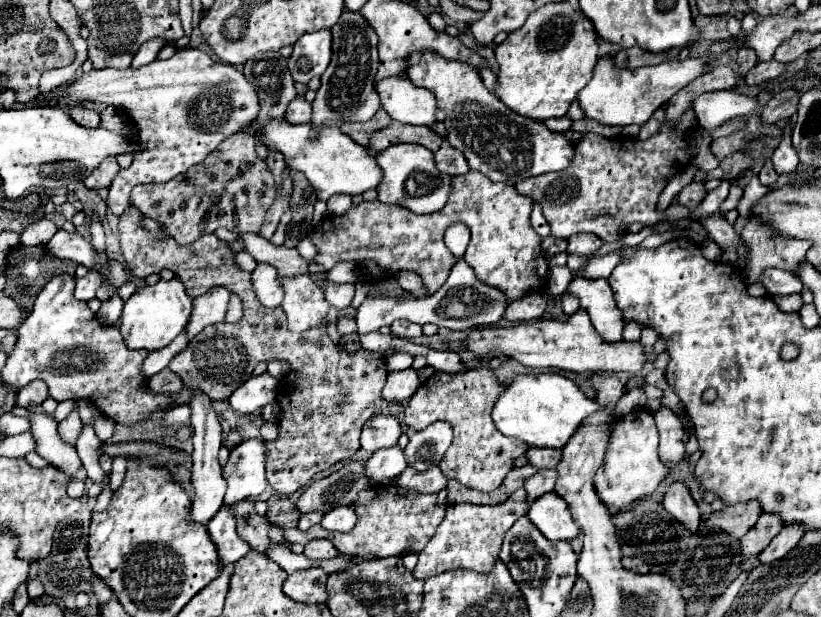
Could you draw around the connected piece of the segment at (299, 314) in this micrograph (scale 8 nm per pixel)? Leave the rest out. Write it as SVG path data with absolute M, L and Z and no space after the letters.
M297 274L293 278L279 280L285 294L281 308L287 314L289 330L303 332L319 324L327 316L329 304L325 302L323 290L307 274Z

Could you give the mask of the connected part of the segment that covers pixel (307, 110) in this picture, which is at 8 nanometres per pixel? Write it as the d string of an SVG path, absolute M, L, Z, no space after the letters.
M303 94L295 96L293 102L289 102L285 120L291 120L291 124L305 124L311 120L311 104L305 100Z

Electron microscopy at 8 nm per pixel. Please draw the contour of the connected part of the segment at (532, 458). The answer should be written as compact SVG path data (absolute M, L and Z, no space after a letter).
M529 448L527 458L529 458L529 464L533 464L539 470L555 468L559 464L559 460L561 460L561 450L553 450L553 448Z

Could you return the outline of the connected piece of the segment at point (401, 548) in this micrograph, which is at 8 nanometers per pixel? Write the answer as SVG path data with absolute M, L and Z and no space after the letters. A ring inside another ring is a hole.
M389 486L389 488L372 488L361 491L353 508L357 514L357 524L351 532L339 534L339 532L325 532L321 526L319 530L311 528L305 534L311 538L327 538L333 542L333 546L341 554L351 556L365 556L365 554L377 554L377 556L397 556L397 554L409 554L409 552L421 552L425 544L435 534L437 526L441 524L445 516L445 506L437 506L433 496L425 496L413 490L407 490L403 494L403 488ZM375 492L393 492L393 496L375 496Z

